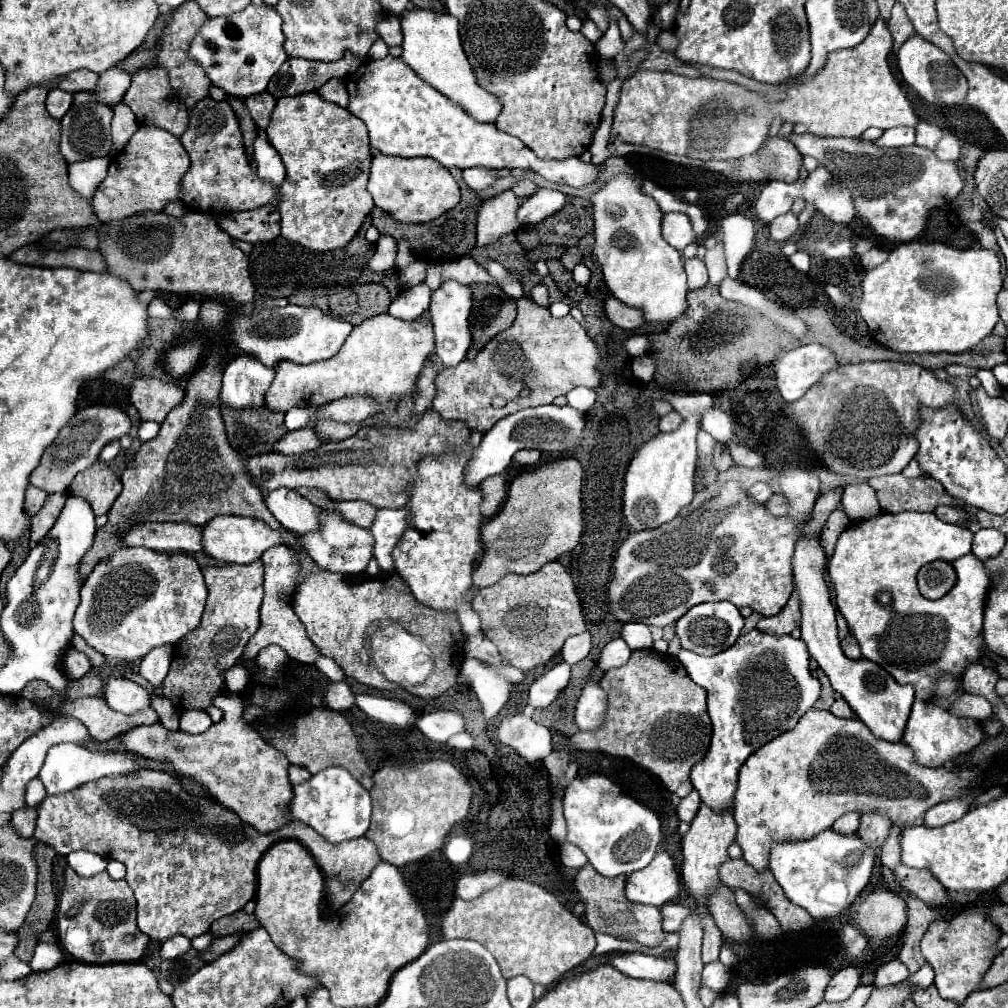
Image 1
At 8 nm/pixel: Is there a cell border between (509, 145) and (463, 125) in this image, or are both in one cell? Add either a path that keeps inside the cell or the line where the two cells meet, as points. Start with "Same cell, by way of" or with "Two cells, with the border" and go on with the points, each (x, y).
Same cell, by way of (488, 136)

